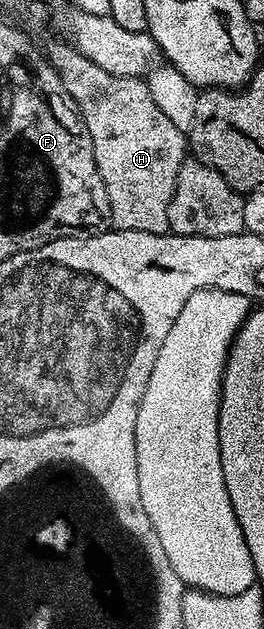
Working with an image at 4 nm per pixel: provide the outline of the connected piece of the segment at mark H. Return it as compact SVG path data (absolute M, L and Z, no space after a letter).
M59 44L46 53L46 57L60 76L64 90L80 110L80 117L92 140L94 163L98 167L98 175L102 175L102 183L106 185L106 195L110 201L111 224L117 230L168 233L170 199L174 193L180 166L186 160L185 130L174 127L174 123L170 123L167 115L158 108L158 103L150 99L147 80L110 75L110 71L102 71L98 63L90 63L90 59L86 59L86 55L79 53L74 46Z

